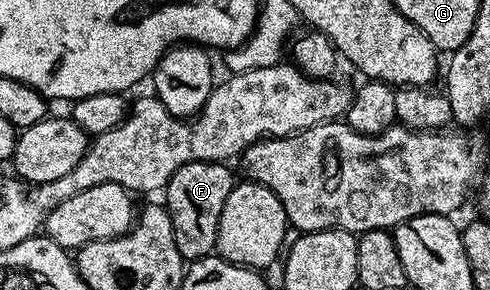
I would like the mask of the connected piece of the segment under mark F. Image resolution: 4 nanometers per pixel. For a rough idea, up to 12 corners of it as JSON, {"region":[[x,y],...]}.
{"region":[[190,162],[173,172],[165,205],[188,263],[215,250],[230,165]]}

